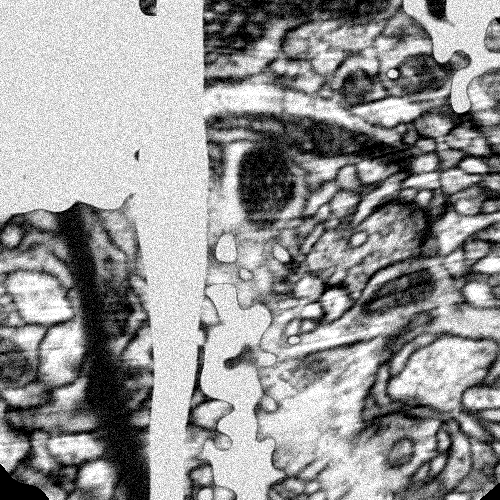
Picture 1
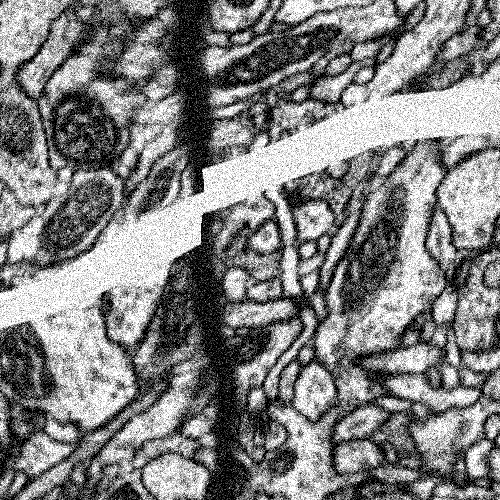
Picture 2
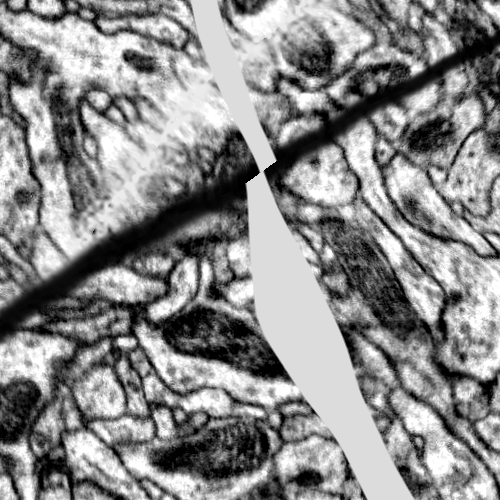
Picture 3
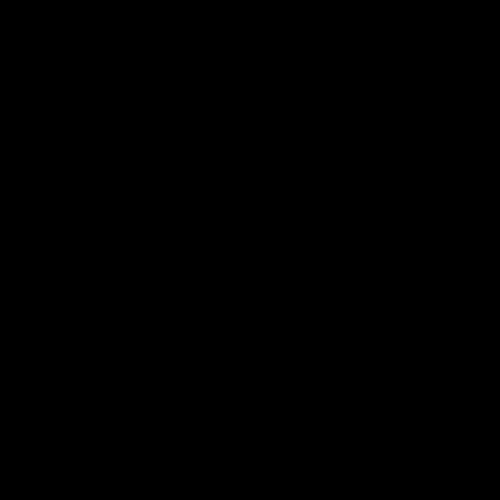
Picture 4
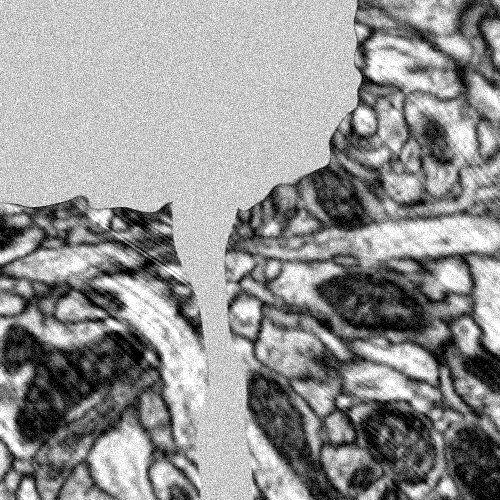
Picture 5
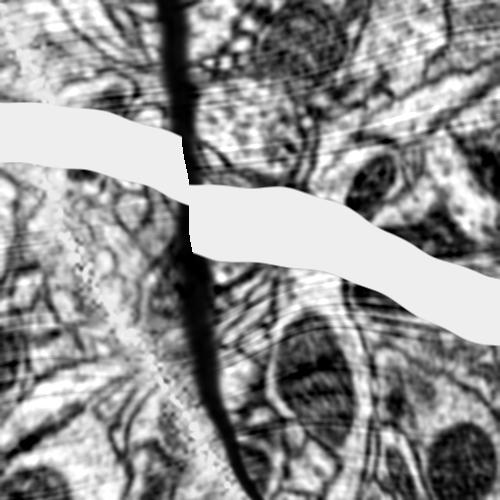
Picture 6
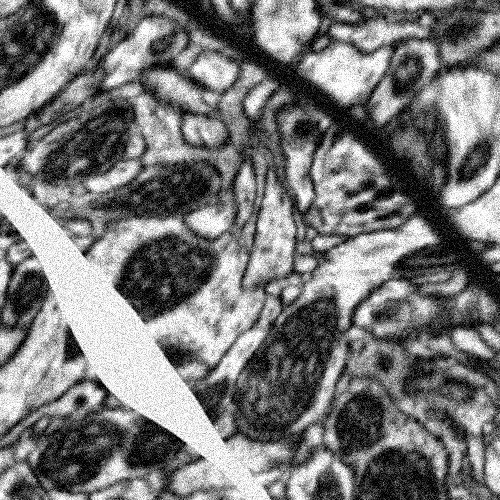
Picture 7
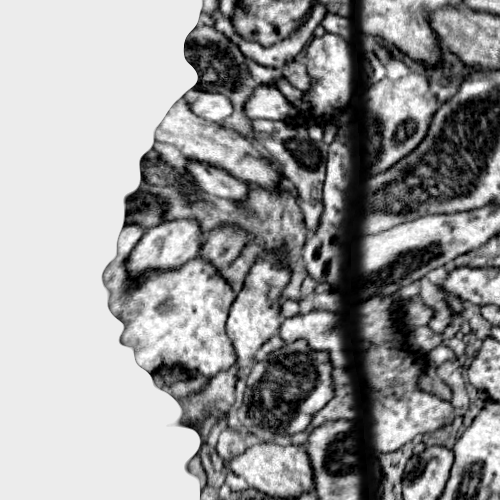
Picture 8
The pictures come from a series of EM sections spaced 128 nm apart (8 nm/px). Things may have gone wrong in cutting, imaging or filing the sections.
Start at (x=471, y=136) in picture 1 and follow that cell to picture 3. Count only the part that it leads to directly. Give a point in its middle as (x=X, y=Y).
(x=165, y=30)

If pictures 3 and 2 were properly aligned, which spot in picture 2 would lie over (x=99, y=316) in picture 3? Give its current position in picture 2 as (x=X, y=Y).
(x=322, y=333)

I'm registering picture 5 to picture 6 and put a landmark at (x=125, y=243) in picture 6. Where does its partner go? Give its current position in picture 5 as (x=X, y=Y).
(x=381, y=156)

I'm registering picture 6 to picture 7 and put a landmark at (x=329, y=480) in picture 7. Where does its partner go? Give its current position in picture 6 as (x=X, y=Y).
(x=398, y=466)

